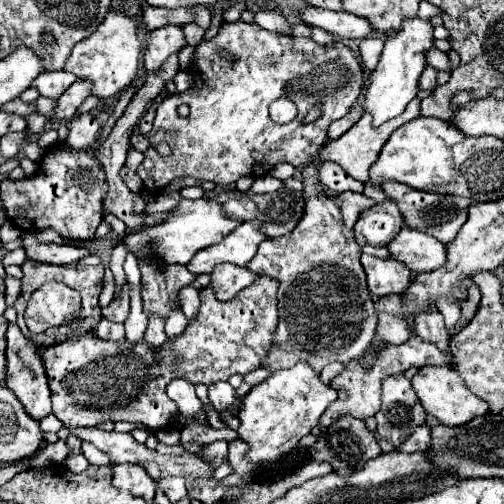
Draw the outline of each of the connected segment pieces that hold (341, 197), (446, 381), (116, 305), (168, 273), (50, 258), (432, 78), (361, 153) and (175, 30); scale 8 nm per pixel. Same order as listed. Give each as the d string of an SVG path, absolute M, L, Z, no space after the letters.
M342 192L342 194L338 194L338 208L342 212L346 228L350 228L350 230L356 224L358 216L364 210L368 210L370 206L374 206L374 200L366 198L364 194L356 194L356 192Z
M422 366L418 374L412 378L414 392L418 394L424 410L440 420L440 424L446 426L462 426L470 422L474 416L482 416L488 412L488 404L474 396L458 376L458 372L452 366Z
M130 284L124 286L122 294L120 294L118 298L114 298L114 300L110 302L110 306L102 308L102 316L108 318L110 322L120 322L120 324L124 324L126 318L128 318L128 302L130 302L128 294L130 294Z
M150 258L140 260L142 270L142 302L144 302L144 314L156 314L164 320L168 320L172 312L172 304L180 308L178 292L184 286L190 286L194 282L194 274L188 272L186 266L170 266L160 268Z
M24 232L22 236L22 248L26 250L26 256L36 262L46 262L46 264L70 264L76 262L88 254L92 254L90 248L78 248L78 246L68 246L68 244L42 244L34 238L34 234Z
M424 68L420 76L420 90L434 90L434 86L436 86L436 70Z
M414 98L414 100L408 104L408 108L404 110L404 114L400 114L400 116L388 120L388 122L382 124L380 128L372 128L372 118L370 118L370 114L364 114L344 136L340 136L340 138L336 138L336 140L328 140L328 142L324 144L324 148L322 148L322 152L320 152L320 160L322 160L322 162L328 162L328 160L330 160L330 162L336 162L336 164L340 164L352 178L356 178L356 180L360 180L360 182L368 182L368 170L370 170L370 166L378 160L378 154L380 154L382 146L386 144L386 140L390 138L390 134L392 134L396 128L400 128L402 124L406 124L406 122L418 118L418 116L420 116L420 98Z
M164 26L146 36L146 52L144 52L144 64L146 70L158 70L164 60L180 52L186 46L184 34L180 26Z

